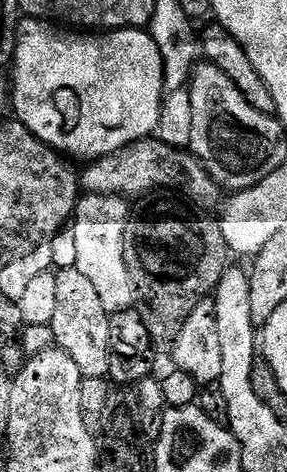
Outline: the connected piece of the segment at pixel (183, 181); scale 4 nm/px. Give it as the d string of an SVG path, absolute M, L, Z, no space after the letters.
M155 137L132 143L114 155L91 160L85 167L88 168L82 171L82 187L90 195L143 197L159 192L159 187L169 187L169 192L179 193L199 208L212 209L216 202L221 202L222 188L213 181L195 155L179 147L166 145Z

